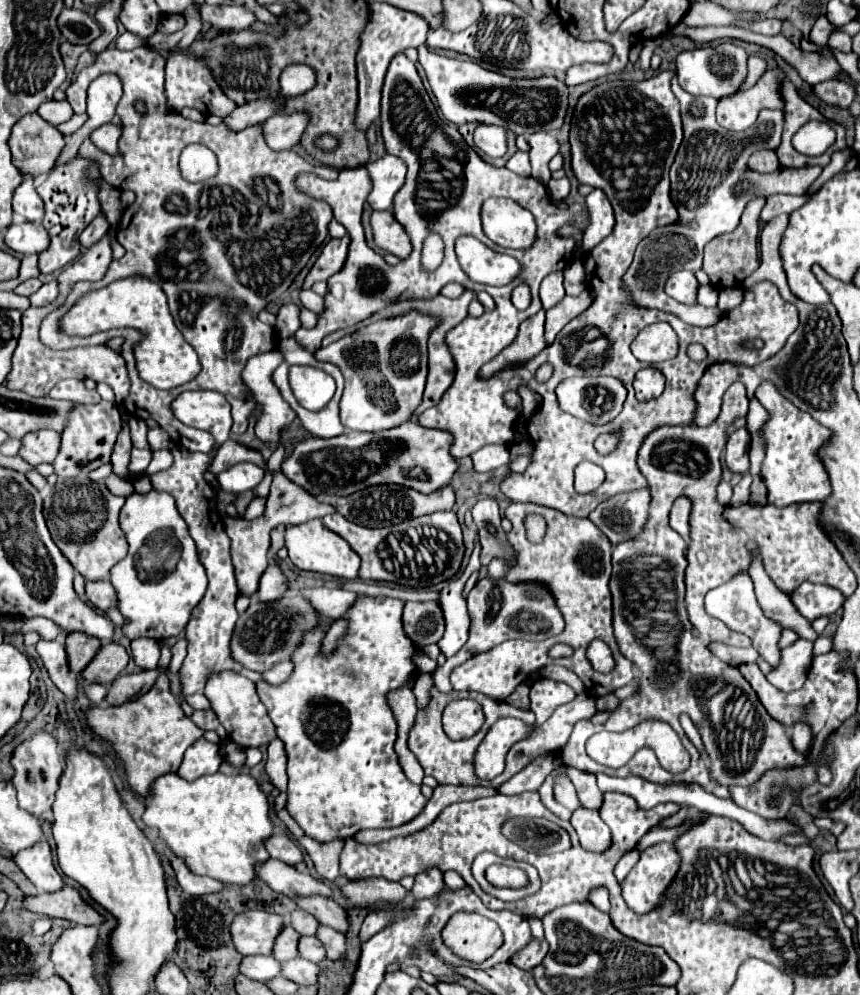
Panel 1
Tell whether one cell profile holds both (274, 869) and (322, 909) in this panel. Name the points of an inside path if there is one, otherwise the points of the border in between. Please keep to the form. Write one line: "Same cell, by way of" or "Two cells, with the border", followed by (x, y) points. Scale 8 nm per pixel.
Two cells, with the border (296, 901), (296, 899), (299, 899), (300, 897), (312, 895), (319, 895), (328, 899), (332, 899)

